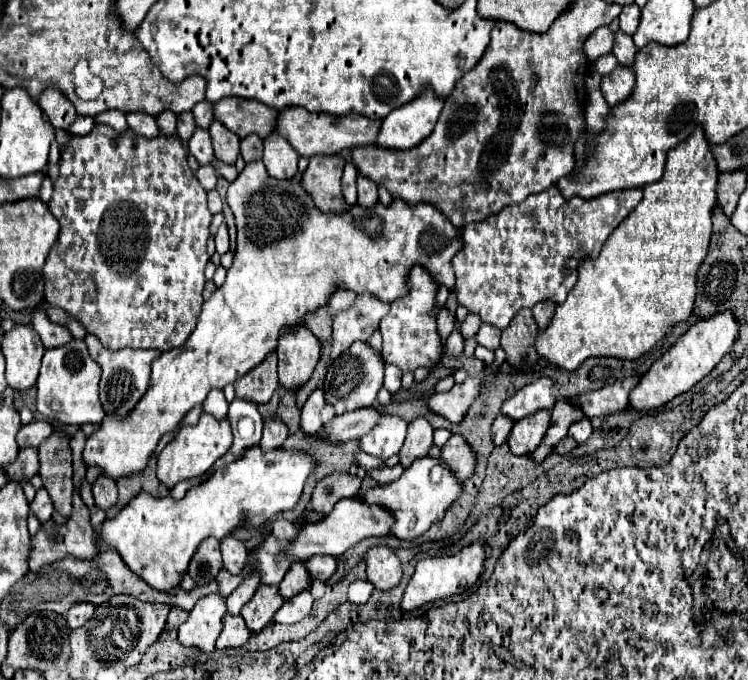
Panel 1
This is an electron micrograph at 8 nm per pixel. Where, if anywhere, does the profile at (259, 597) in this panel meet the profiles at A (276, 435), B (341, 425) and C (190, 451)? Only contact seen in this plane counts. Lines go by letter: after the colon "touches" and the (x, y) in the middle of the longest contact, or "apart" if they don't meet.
A: apart
B: apart
C: apart

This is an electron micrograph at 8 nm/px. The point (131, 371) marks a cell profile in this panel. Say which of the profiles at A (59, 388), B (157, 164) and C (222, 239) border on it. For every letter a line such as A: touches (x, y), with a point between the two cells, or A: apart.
A: touches (100, 374)
B: touches (121, 347)
C: apart

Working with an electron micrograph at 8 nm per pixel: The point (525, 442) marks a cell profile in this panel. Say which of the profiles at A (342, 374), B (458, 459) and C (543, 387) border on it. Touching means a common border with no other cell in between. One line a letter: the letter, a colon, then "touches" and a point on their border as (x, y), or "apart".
A: apart
B: apart
C: touches (533, 413)

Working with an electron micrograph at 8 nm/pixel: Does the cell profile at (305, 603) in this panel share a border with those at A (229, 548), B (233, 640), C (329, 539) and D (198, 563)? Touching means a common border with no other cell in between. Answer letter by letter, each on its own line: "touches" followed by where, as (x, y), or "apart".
A: apart
B: apart
C: apart
D: apart

